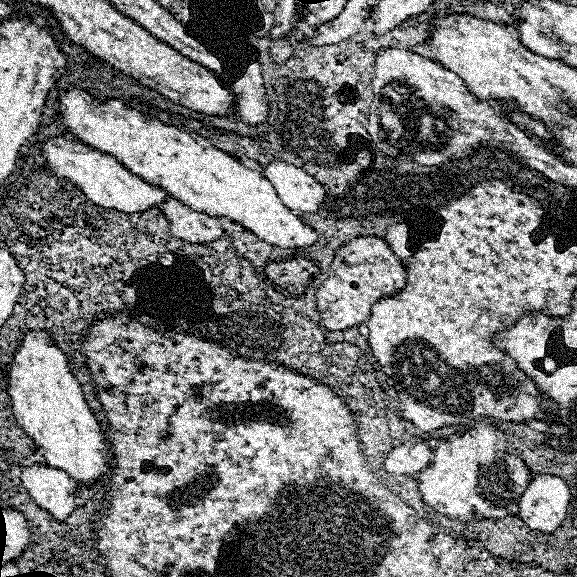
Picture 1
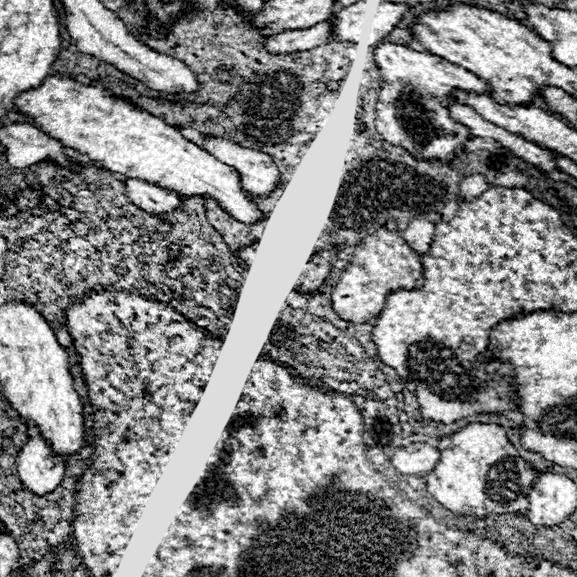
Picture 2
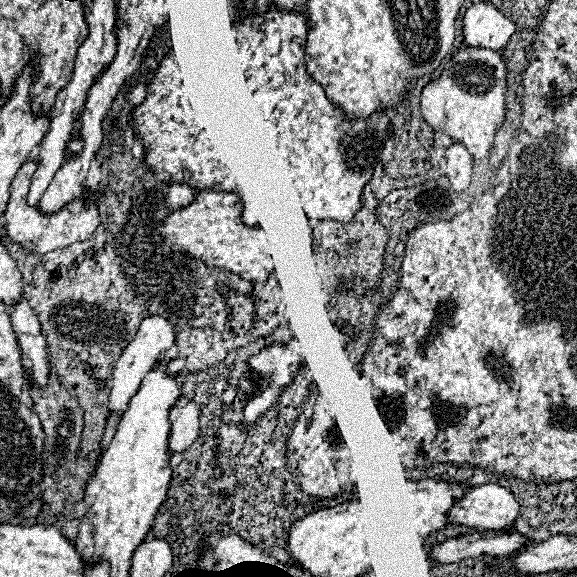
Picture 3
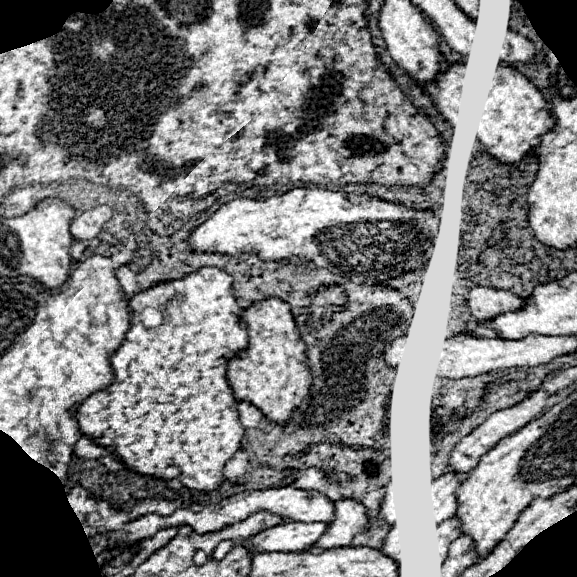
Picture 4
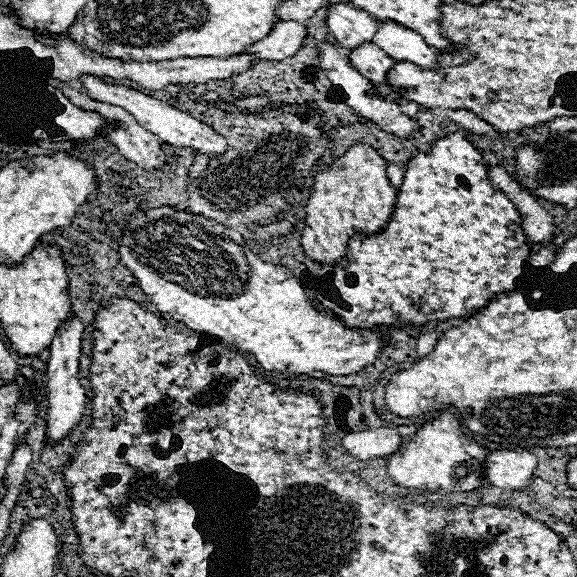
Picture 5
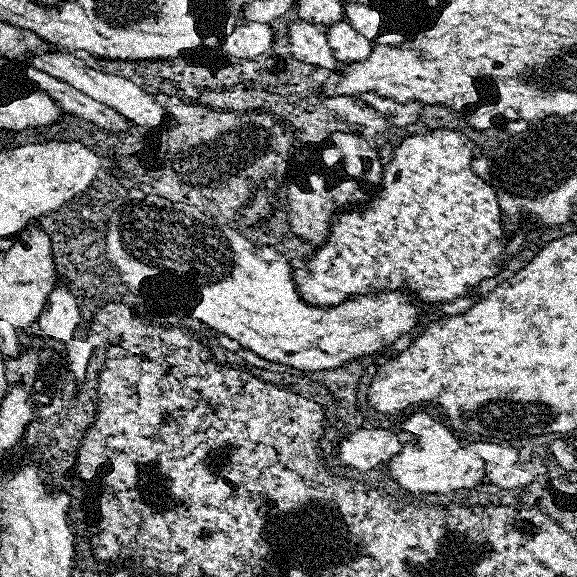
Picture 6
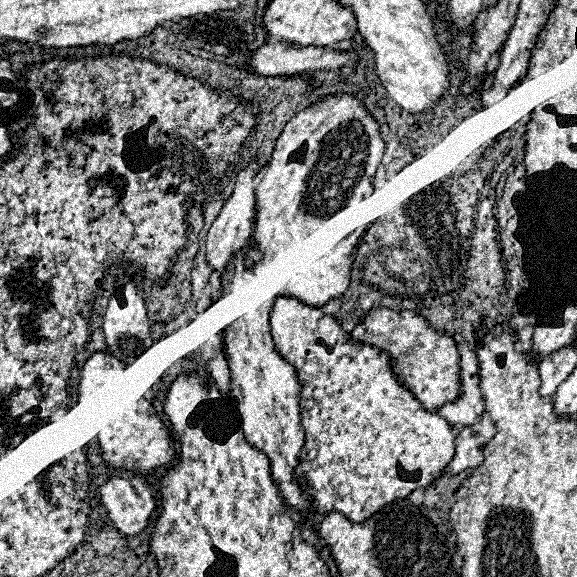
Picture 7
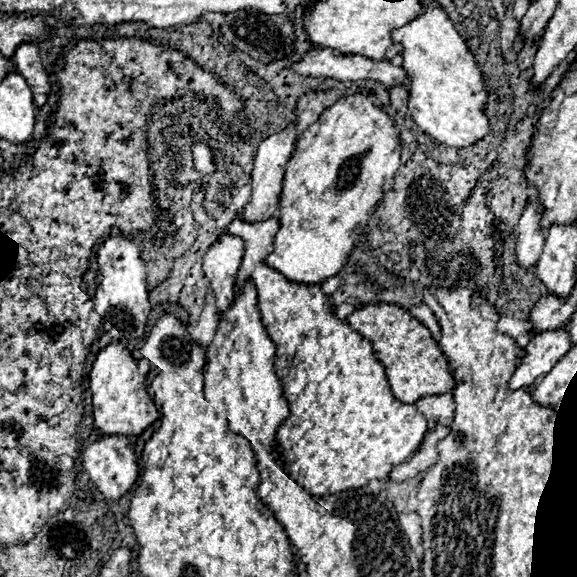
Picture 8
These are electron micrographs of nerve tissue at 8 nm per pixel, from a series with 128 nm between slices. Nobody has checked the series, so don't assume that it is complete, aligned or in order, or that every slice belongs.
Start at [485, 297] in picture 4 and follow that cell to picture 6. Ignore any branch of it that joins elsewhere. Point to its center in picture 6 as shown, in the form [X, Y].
[68, 98]

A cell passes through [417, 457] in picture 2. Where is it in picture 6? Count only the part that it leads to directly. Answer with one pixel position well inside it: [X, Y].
[365, 448]

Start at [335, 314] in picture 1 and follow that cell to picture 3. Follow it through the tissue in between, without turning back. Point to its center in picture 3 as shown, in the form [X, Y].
[211, 228]

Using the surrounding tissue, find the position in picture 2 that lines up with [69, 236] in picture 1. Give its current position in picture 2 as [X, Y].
[41, 225]

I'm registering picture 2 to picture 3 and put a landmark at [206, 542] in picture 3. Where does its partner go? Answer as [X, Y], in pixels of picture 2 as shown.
[19, 192]

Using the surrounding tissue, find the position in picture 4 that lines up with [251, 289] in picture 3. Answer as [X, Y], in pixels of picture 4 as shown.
[290, 296]

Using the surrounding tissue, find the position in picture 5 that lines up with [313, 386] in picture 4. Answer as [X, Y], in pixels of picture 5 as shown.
[327, 181]

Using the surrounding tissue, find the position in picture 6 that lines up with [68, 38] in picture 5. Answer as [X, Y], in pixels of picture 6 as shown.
[57, 35]

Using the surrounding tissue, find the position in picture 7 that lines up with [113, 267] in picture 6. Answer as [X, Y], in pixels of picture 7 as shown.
[301, 112]

